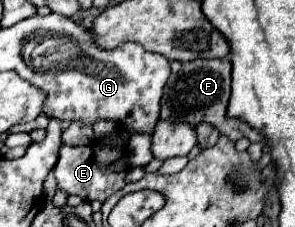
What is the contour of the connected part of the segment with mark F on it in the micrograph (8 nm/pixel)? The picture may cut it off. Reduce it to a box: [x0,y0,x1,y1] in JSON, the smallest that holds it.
[161,59,263,143]

